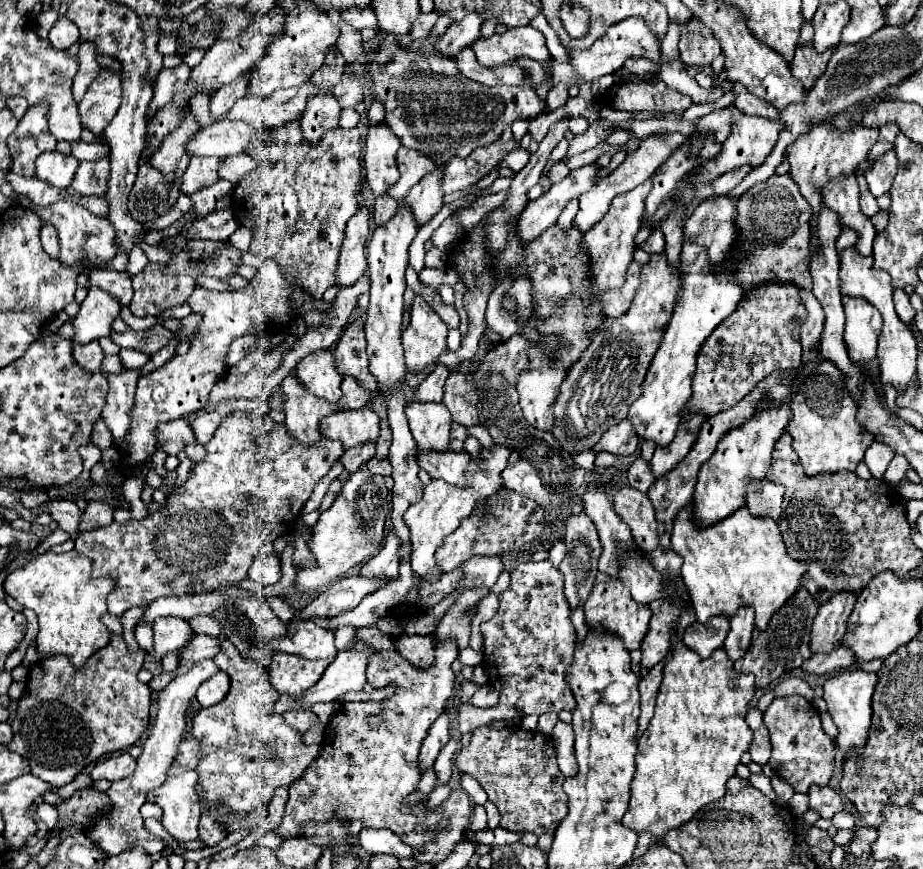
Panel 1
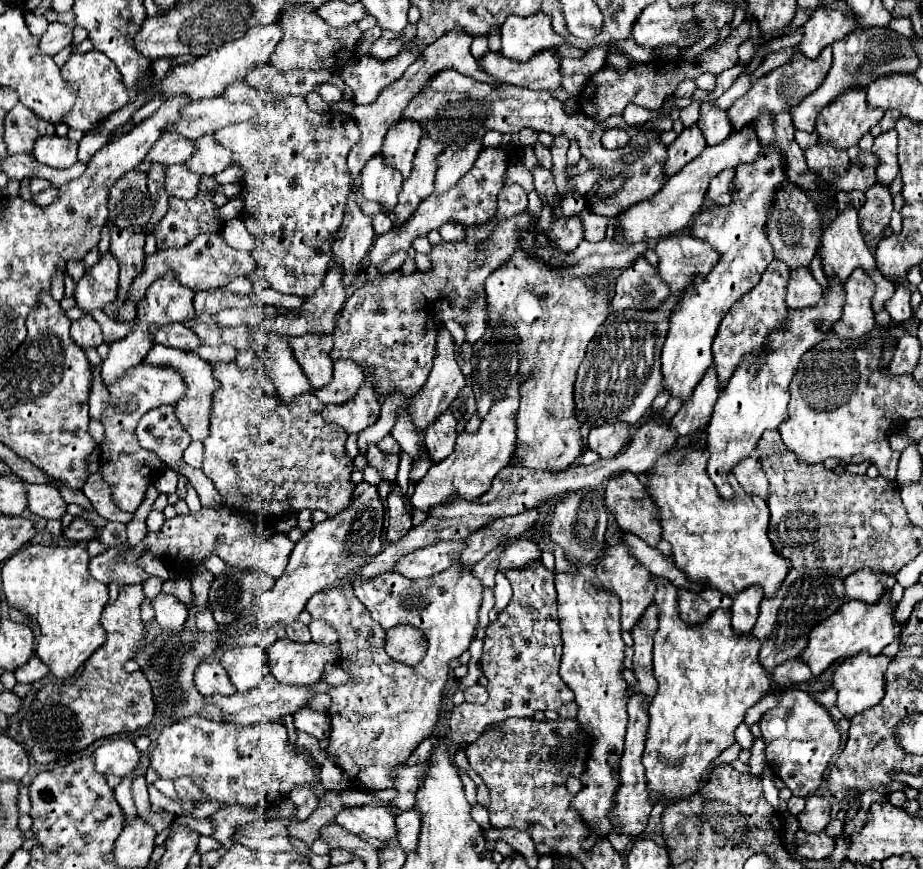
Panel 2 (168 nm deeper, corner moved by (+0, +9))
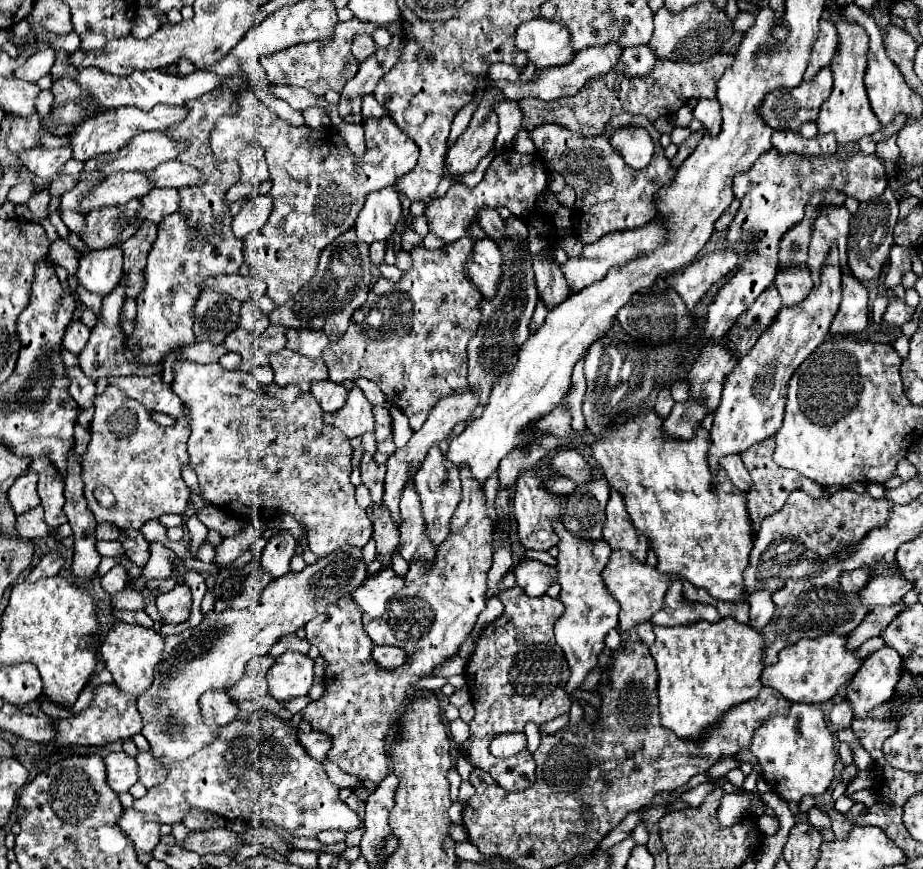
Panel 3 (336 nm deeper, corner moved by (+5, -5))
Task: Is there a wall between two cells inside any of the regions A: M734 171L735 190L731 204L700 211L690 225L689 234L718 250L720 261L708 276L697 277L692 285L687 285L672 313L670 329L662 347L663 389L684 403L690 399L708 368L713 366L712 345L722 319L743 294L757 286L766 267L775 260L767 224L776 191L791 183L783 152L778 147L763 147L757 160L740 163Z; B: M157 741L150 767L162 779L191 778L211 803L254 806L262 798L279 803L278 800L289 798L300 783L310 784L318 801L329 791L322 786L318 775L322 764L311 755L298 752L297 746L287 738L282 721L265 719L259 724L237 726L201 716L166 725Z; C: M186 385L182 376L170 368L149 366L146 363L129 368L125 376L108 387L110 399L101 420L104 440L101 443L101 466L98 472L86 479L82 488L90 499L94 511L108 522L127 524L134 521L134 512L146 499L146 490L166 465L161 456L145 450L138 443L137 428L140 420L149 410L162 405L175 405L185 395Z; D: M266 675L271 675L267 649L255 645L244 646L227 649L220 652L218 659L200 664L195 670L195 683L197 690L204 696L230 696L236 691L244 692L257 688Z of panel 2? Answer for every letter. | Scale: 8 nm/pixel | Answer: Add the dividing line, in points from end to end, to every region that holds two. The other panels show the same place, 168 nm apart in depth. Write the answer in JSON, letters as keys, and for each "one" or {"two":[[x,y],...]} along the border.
{"A":"one","B":"one","C":{"two":[[99,471],[99,476],[109,488],[113,502],[121,510],[133,513]]},"D":{"two":[[218,659],[219,664],[236,690]]}}

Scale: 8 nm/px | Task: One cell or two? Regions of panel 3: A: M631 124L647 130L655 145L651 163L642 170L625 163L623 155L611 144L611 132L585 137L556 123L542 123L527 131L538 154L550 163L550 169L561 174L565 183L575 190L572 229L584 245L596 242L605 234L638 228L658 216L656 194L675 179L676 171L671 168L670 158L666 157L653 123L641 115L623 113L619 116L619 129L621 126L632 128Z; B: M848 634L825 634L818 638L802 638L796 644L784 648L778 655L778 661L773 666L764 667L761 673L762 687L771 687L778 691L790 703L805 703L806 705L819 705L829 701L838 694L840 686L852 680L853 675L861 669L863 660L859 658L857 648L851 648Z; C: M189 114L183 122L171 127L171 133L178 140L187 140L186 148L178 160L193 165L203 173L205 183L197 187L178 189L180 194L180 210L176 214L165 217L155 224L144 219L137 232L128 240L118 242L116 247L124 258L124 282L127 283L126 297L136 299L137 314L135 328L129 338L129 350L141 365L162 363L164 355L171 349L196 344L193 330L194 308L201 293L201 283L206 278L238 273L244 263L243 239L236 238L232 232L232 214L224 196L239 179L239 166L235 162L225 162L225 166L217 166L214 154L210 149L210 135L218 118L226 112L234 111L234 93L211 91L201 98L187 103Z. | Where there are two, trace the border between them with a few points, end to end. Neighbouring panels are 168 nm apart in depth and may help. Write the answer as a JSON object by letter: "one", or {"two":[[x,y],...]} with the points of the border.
{"A":"one","B":"one","C":{"two":[[157,224],[156,237],[148,251],[145,262],[143,272],[144,284],[136,298]]}}

